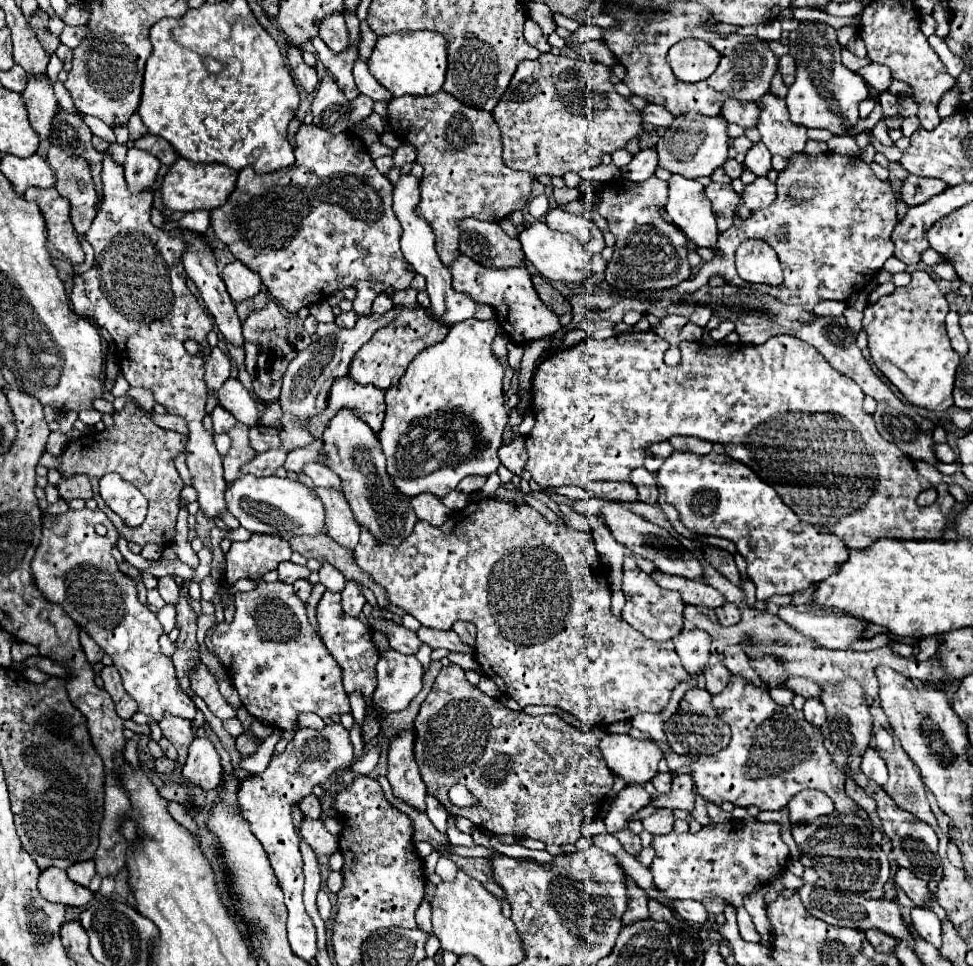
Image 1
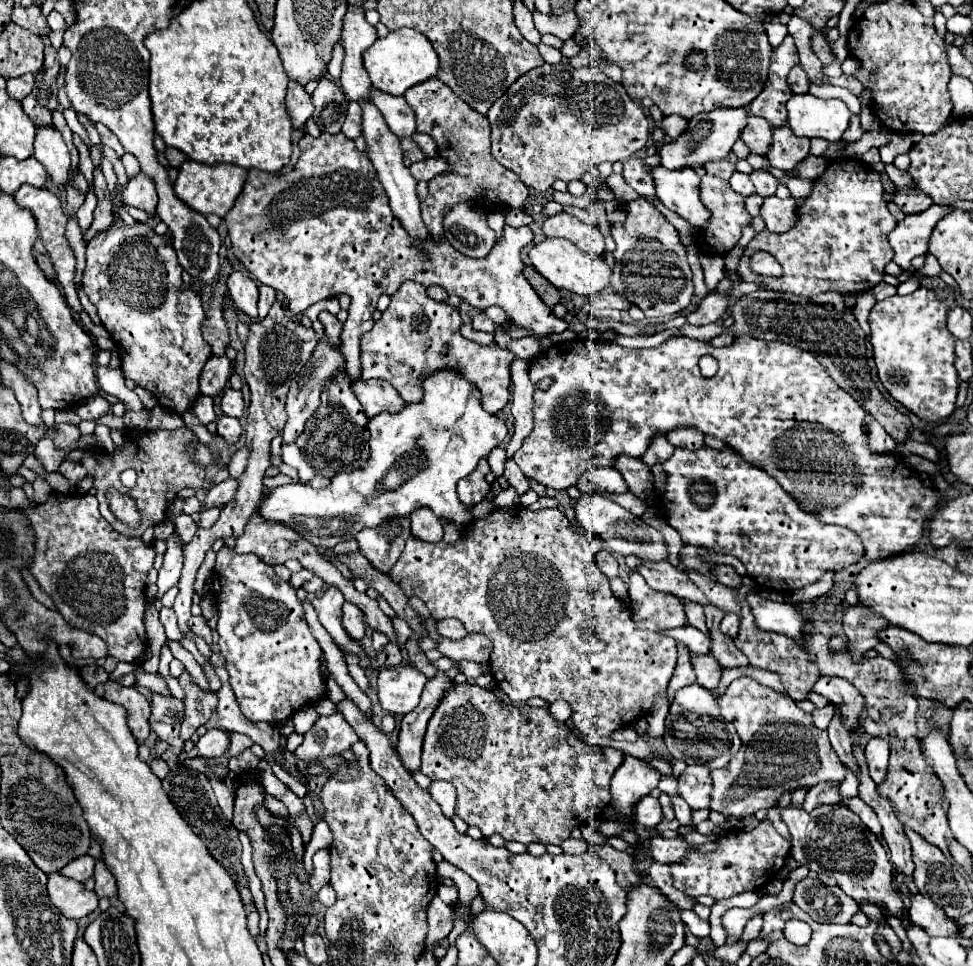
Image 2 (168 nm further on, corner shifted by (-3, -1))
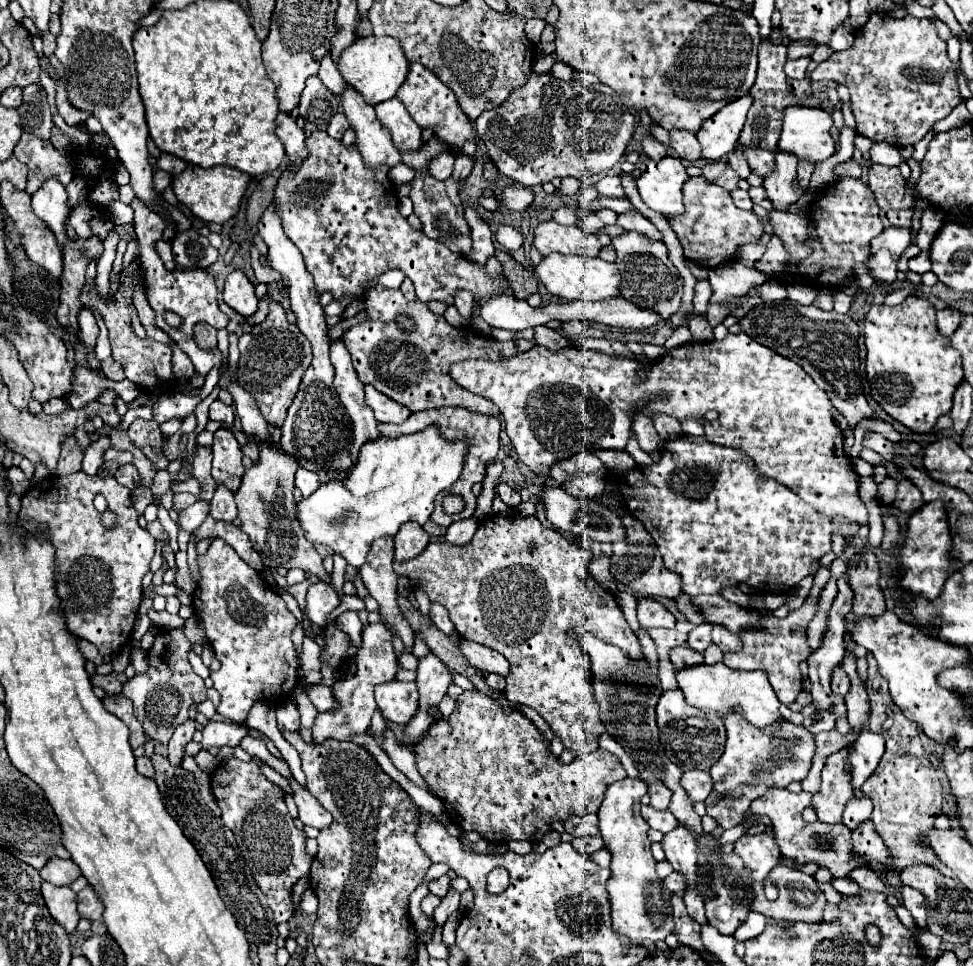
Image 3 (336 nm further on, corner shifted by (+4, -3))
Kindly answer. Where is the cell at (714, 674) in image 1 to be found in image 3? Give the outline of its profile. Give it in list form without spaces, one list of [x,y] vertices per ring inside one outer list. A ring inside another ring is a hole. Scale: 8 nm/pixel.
[[[677,646],[671,650],[671,662],[675,666],[675,670],[683,670],[683,668],[691,668],[703,662],[703,654],[693,652],[687,646]]]

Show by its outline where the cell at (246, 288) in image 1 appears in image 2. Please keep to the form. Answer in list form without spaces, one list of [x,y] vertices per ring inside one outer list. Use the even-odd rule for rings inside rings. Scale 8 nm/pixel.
[[[232,272],[228,278],[228,294],[238,310],[256,318],[258,316],[258,286],[242,272]]]

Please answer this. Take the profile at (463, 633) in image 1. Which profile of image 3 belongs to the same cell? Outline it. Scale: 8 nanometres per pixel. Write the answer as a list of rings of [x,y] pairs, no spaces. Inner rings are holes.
[[[431,604],[431,614],[429,614],[431,622],[445,634],[445,636],[451,636],[455,632],[455,624],[449,620],[449,614],[447,610],[441,606],[441,604]]]

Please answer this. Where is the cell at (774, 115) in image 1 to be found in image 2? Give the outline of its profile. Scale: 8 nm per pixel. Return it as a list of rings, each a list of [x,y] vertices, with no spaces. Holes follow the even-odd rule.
[[[788,126],[774,128],[774,140],[768,152],[768,160],[772,168],[794,174],[796,164],[808,156],[808,148],[810,148],[810,140],[796,138]]]

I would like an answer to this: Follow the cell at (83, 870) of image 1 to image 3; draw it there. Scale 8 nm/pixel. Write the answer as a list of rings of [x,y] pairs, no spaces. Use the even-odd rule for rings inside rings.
[[[53,858],[51,864],[45,864],[45,868],[41,870],[41,878],[55,886],[69,886],[79,876],[81,876],[79,866],[73,860],[63,858]]]

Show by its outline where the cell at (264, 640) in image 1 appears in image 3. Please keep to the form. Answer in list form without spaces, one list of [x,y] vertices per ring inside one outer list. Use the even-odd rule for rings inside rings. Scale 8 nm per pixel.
[[[215,538],[209,544],[207,554],[199,556],[197,562],[201,566],[201,582],[193,594],[193,608],[207,630],[207,640],[217,660],[221,662],[221,668],[217,672],[211,672],[213,688],[221,694],[221,704],[217,712],[235,724],[245,724],[253,704],[267,702],[271,706],[279,706],[291,698],[293,688],[299,682],[301,652],[291,640],[297,618],[287,610],[283,598],[265,584],[261,574],[253,570],[247,562],[243,562],[225,540]]]

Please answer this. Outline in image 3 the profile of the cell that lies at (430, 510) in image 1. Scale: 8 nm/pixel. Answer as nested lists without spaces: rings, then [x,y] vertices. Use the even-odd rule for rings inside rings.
[[[403,524],[395,536],[395,560],[409,560],[423,552],[429,544],[429,534],[419,524]]]

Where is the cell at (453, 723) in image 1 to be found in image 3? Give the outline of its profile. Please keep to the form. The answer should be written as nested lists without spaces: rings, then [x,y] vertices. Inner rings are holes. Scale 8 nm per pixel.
[[[479,690],[457,696],[453,714],[439,718],[429,726],[421,742],[415,746],[415,764],[419,774],[443,800],[453,824],[457,820],[463,830],[475,830],[485,840],[499,844],[509,840],[541,842],[553,830],[553,822],[565,822],[575,814],[585,816],[597,812],[605,788],[627,776],[619,758],[601,748],[575,758],[571,764],[561,764],[561,760],[553,756],[549,742],[525,714],[513,708],[503,708]]]

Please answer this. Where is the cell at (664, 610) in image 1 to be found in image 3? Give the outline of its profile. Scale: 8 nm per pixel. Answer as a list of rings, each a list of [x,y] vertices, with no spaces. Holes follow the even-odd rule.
[[[653,598],[637,600],[637,618],[643,628],[675,628],[675,616]]]

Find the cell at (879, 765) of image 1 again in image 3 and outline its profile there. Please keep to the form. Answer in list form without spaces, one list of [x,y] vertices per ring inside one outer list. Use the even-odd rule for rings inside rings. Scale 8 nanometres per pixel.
[[[863,730],[859,734],[859,738],[855,740],[853,750],[849,754],[855,788],[861,788],[863,782],[873,774],[883,752],[885,752],[885,740],[881,734],[873,734],[869,730]]]

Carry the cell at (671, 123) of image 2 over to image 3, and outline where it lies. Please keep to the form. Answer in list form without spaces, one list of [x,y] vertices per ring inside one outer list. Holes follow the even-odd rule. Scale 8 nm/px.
[[[673,128],[673,130],[669,130],[669,136],[671,136],[671,148],[677,152],[679,158],[685,158],[685,160],[699,160],[701,158],[701,146],[699,146],[693,132]]]

